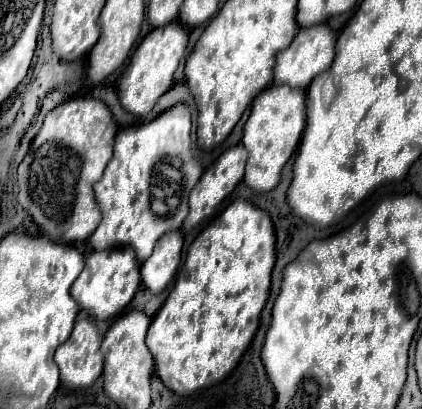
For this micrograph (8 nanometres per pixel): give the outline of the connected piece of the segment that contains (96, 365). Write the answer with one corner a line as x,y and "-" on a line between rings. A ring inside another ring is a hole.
89,319
77,321
69,341
55,351
61,383
67,389
85,389
97,381
103,373
103,355
99,347
101,335
97,325

